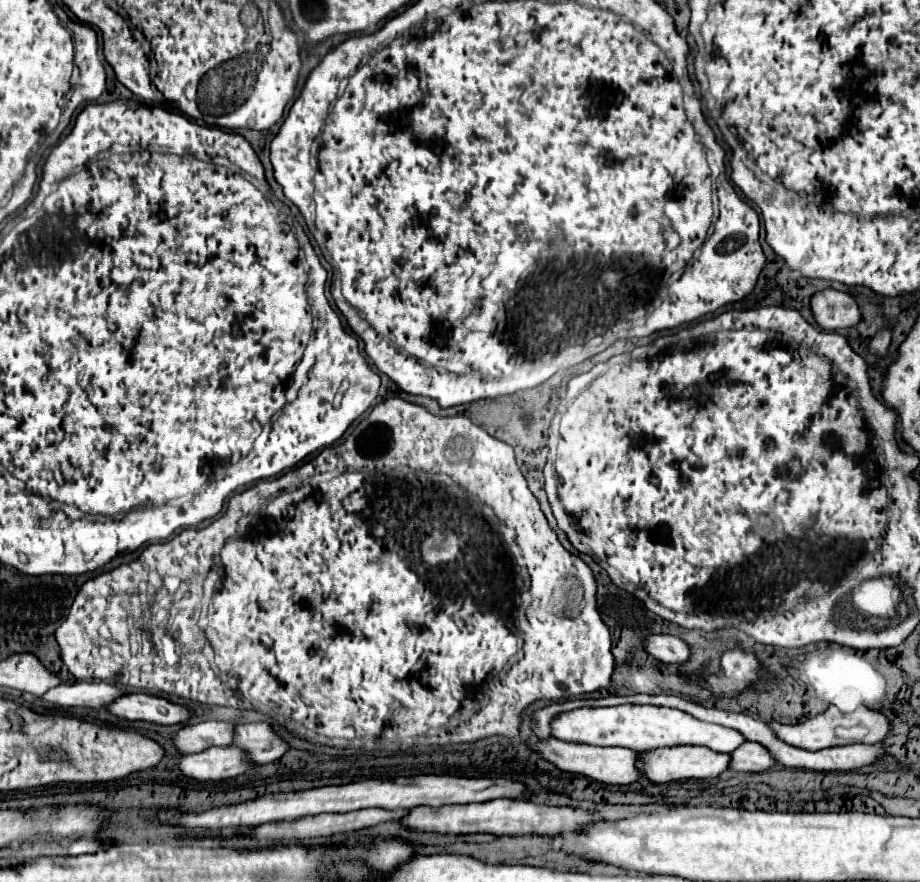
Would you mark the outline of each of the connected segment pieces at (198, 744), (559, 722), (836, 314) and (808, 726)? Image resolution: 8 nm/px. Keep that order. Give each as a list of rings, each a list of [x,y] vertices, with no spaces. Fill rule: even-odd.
[[[205,721],[183,727],[175,735],[175,745],[181,753],[199,753],[209,747],[229,747],[235,743],[235,723]]]
[[[617,705],[617,707],[583,707],[567,713],[559,713],[551,719],[551,733],[561,741],[573,743],[587,743],[587,745],[601,745],[601,747],[627,747],[637,753],[657,749],[657,747],[671,747],[671,745],[705,745],[719,753],[733,753],[745,739],[739,731],[729,727],[703,723],[693,719],[689,713],[667,709],[667,707],[653,707],[653,705]]]
[[[825,289],[811,297],[811,313],[819,327],[835,331],[859,323],[861,313],[855,299],[843,291]]]
[[[829,705],[823,713],[797,723],[797,725],[781,725],[781,723],[771,723],[773,731],[777,737],[787,741],[789,745],[817,751],[817,749],[827,749],[827,747],[837,747],[837,745],[851,745],[851,743],[879,743],[891,733],[891,721],[875,709],[869,707],[857,707],[851,713],[841,713],[835,705]]]

